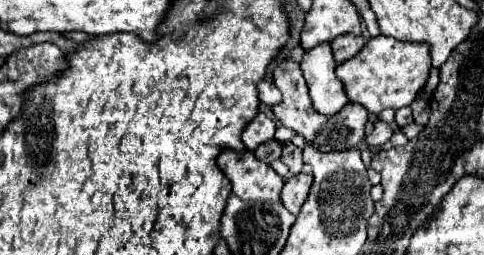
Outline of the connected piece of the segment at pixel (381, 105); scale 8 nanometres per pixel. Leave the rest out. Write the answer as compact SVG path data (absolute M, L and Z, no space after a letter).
M387 36L371 38L357 56L337 66L335 74L343 82L349 102L361 104L371 114L379 114L387 108L399 110L411 106L419 90L423 90L429 76L429 46L427 44L405 44Z

